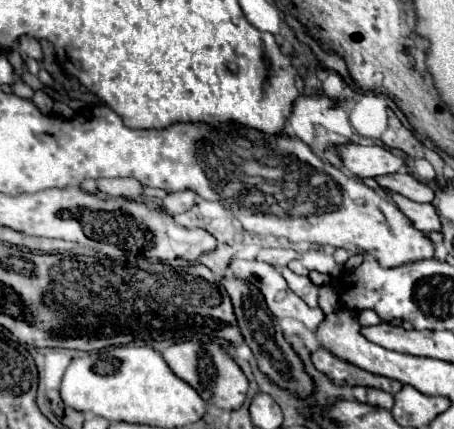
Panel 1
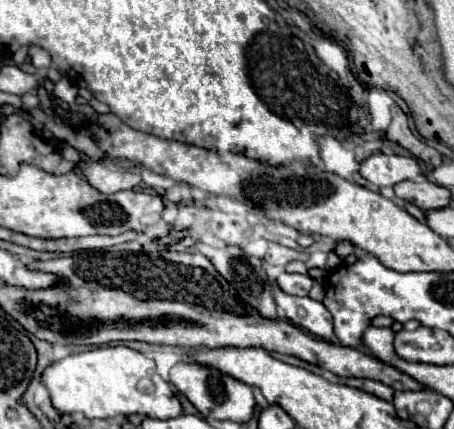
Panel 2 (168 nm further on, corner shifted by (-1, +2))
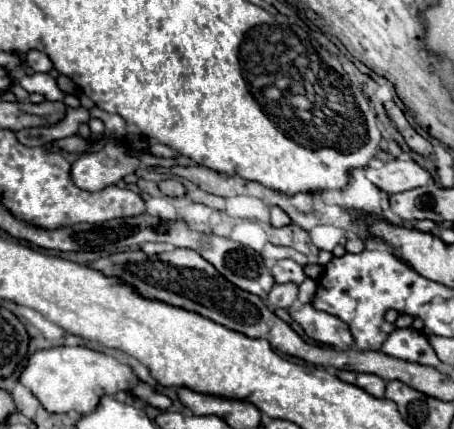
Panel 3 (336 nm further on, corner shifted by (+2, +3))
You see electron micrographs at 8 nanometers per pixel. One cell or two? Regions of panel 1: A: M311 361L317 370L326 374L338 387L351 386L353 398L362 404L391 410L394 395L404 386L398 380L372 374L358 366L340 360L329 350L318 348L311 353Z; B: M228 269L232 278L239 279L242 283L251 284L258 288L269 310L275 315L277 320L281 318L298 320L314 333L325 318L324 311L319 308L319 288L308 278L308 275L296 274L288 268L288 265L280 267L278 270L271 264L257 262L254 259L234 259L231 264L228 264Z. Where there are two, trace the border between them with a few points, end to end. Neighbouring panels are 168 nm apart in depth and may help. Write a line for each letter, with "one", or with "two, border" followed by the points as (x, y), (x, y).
A: two, border (354, 386), (376, 387), (393, 395)
B: two, border (279, 270), (286, 283), (308, 305), (318, 307)

